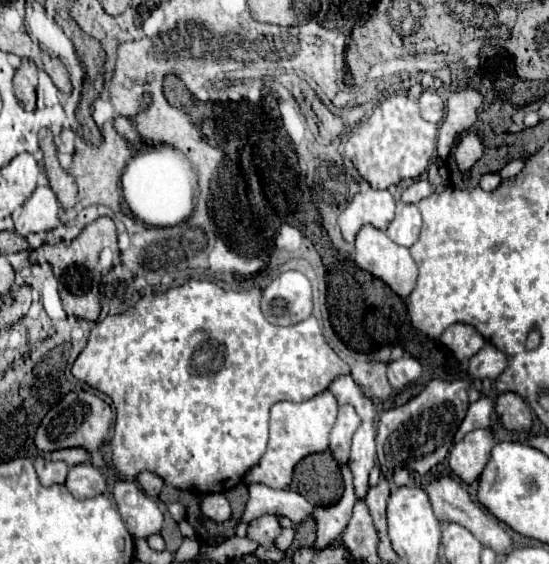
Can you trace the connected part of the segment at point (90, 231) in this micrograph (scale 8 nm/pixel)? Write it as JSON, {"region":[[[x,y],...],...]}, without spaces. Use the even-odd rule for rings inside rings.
{"region":[[[100,217],[92,225],[88,225],[78,239],[70,243],[58,243],[58,245],[43,245],[30,252],[29,261],[32,264],[48,262],[54,269],[54,275],[58,279],[58,291],[64,305],[66,315],[72,315],[76,319],[96,321],[100,315],[100,293],[98,283],[106,275],[106,269],[102,267],[100,255],[102,251],[112,251],[116,255],[116,227],[110,217]]]}

